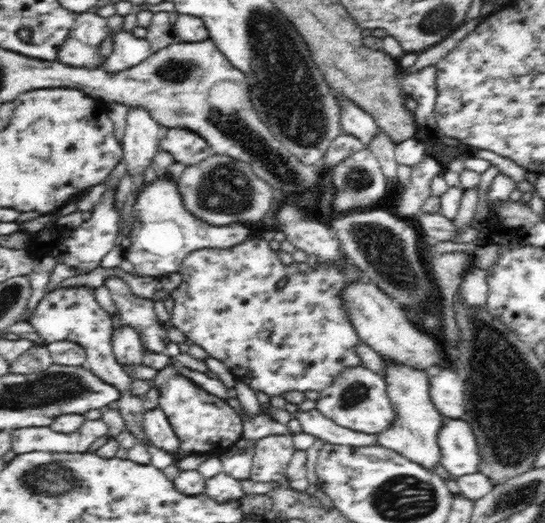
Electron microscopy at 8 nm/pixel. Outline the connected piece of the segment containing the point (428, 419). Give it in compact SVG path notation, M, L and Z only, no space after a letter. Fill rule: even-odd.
M383 359L386 382L386 393L389 395L392 410L394 410L394 422L389 430L382 431L376 437L376 442L381 447L401 453L410 461L422 464L426 469L434 470L441 463L440 446L438 446L439 431L443 427L443 416L436 410L429 392L429 378L431 374L424 370L402 366L400 362Z

